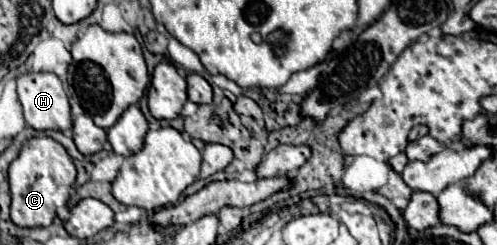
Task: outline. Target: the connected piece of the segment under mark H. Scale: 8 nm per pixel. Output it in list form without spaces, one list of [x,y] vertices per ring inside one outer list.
[[[25,73],[17,77],[17,93],[29,127],[37,131],[67,131],[73,127],[67,92],[57,75]]]

